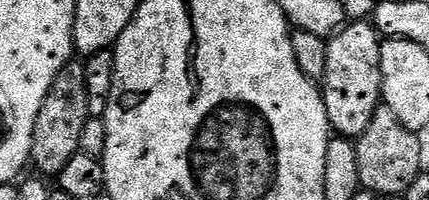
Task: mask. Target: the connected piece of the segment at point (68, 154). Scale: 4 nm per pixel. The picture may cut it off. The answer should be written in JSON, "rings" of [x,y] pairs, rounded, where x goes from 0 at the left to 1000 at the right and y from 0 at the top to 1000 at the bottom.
{"rings":[[[172,290],[147,330],[147,350],[138,350],[138,370],[128,370],[128,410],[119,410],[119,450],[110,450],[100,550],[91,550],[91,590],[82,590],[82,675],[72,685],[72,820],[98,860],[89,860],[98,885],[140,880],[147,830],[175,790],[175,770],[189,750],[193,630],[203,630],[210,590],[198,325],[186,295]]]}

